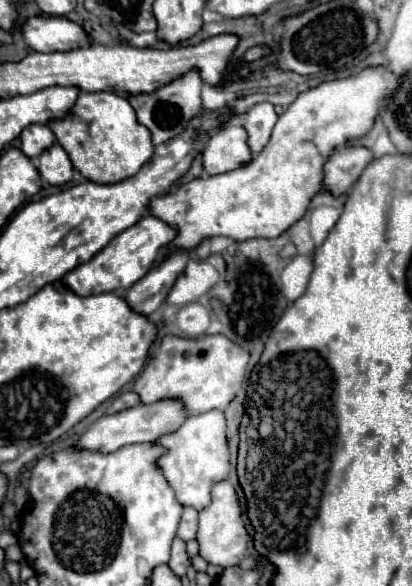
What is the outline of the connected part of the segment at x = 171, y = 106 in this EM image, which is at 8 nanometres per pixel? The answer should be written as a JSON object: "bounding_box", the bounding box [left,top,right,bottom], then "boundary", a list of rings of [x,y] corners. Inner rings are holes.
{"bounding_box":[129,70,203,146],"boundary":[[[191,70],[189,74],[177,78],[175,82],[169,82],[167,86],[155,90],[151,94],[129,96],[129,102],[137,112],[137,120],[151,130],[155,146],[169,142],[171,138],[177,138],[179,134],[183,134],[187,130],[187,126],[191,124],[191,120],[201,112],[201,98],[199,98],[201,86],[203,86],[203,82],[201,82],[199,74],[195,74],[195,70]]]}

